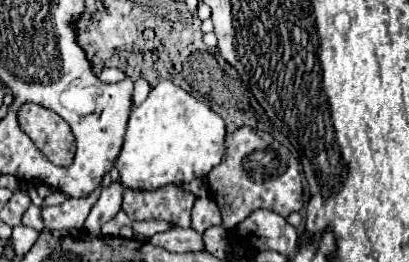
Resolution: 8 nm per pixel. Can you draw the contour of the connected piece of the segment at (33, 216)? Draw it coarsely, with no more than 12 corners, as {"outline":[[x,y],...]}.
{"outline":[[30,205],[22,215],[22,225],[42,231],[40,207]]}

